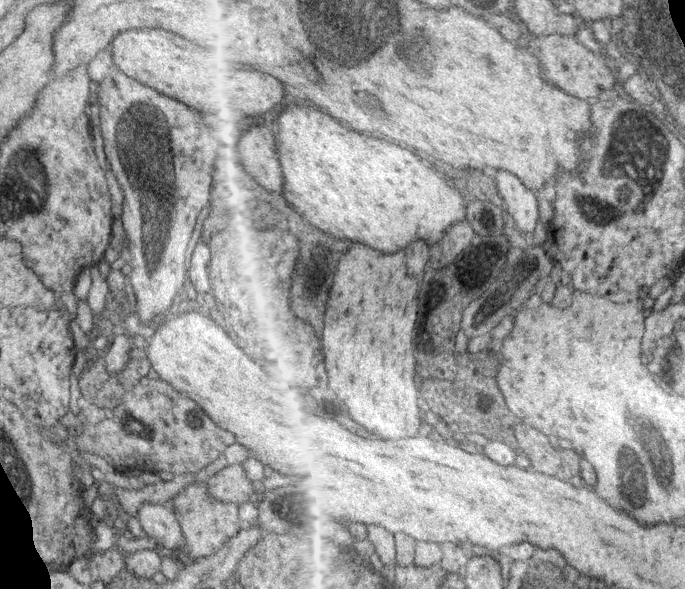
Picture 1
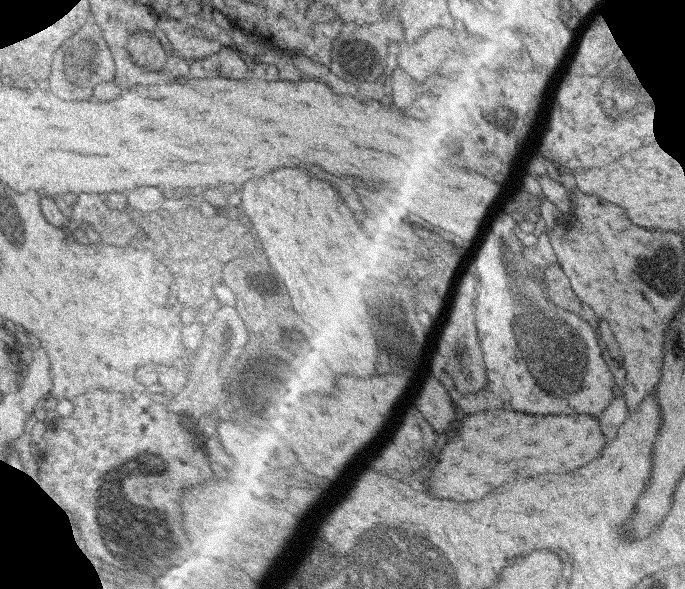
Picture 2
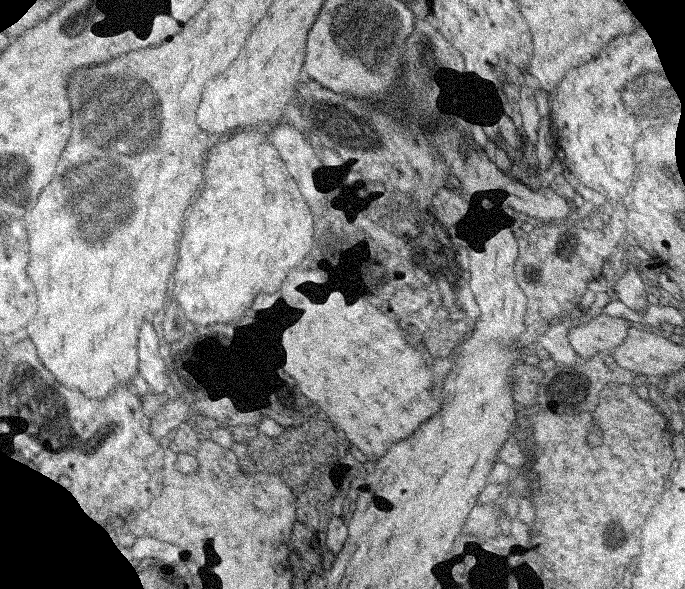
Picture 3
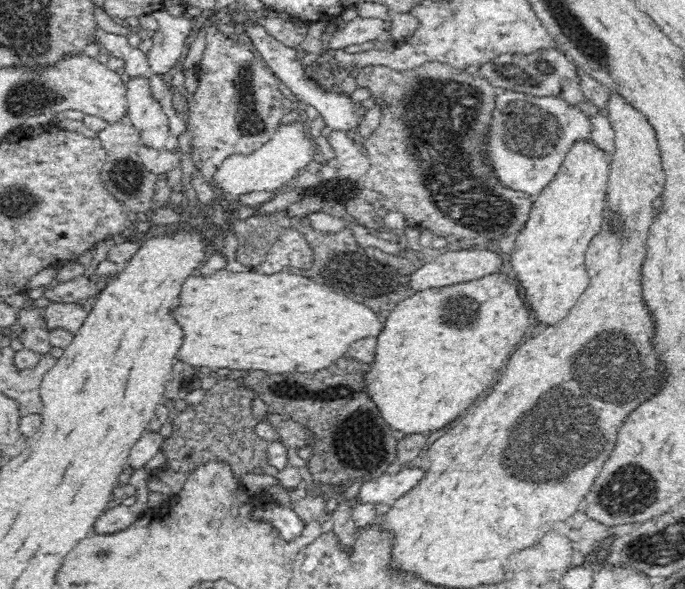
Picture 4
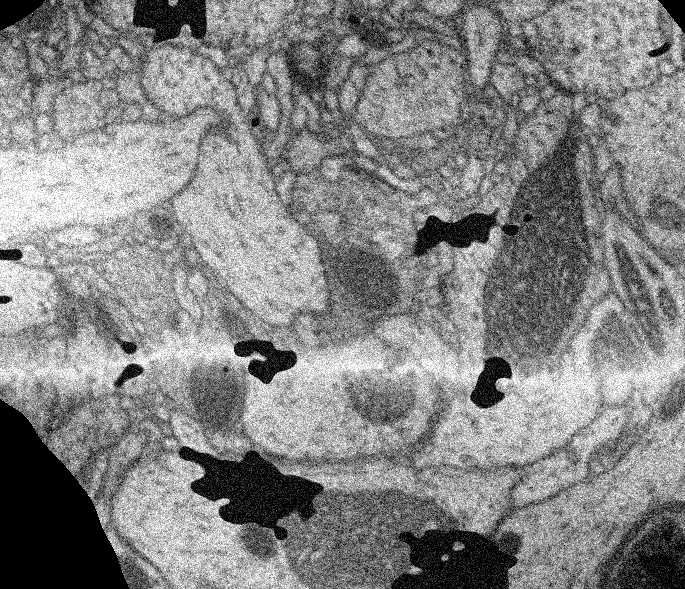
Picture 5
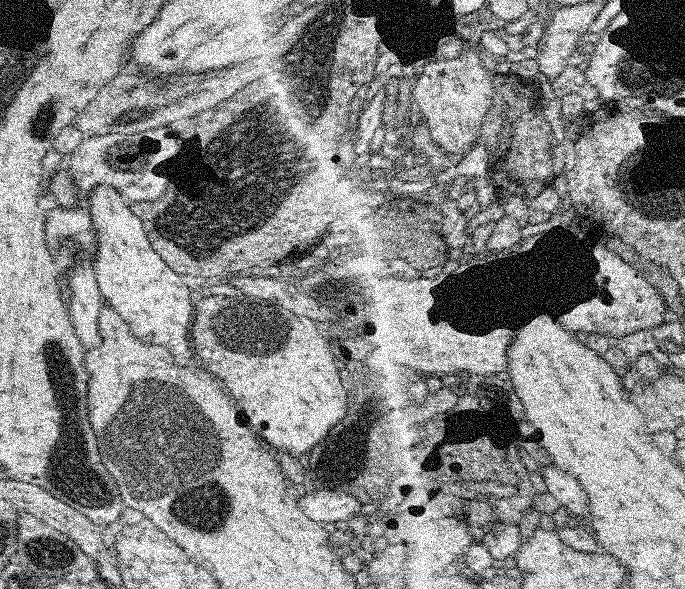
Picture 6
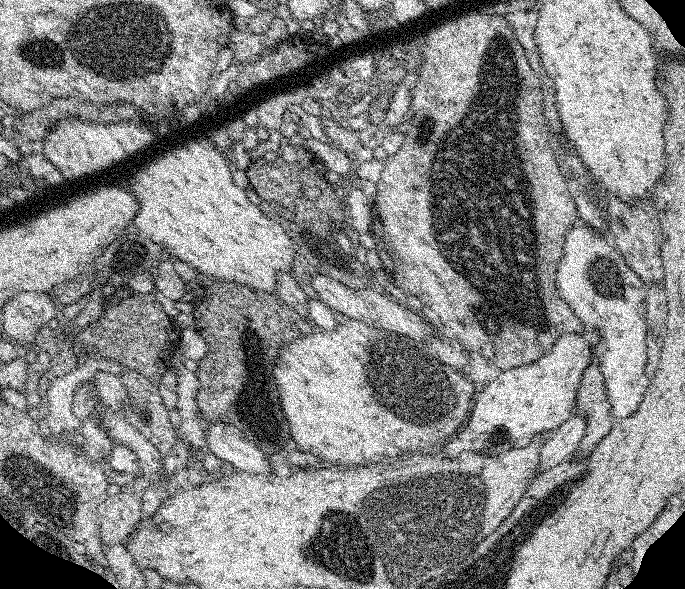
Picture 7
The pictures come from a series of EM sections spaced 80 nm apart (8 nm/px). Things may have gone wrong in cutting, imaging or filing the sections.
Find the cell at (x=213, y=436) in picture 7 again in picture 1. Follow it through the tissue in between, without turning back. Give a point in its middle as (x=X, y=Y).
(x=521, y=203)

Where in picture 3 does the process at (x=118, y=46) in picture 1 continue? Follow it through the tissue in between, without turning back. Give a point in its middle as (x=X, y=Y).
(x=248, y=231)

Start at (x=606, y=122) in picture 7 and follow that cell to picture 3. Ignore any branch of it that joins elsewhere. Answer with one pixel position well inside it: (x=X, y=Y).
(x=567, y=14)

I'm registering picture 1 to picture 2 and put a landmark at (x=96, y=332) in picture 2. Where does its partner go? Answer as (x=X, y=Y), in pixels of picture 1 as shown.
(x=586, y=358)

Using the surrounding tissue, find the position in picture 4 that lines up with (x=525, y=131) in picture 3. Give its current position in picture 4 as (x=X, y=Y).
(x=356, y=43)

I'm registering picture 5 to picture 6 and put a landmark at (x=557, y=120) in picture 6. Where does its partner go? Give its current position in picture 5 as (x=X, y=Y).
(x=326, y=11)

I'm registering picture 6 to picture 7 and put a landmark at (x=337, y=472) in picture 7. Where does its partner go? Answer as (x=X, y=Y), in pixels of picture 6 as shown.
(x=261, y=451)

